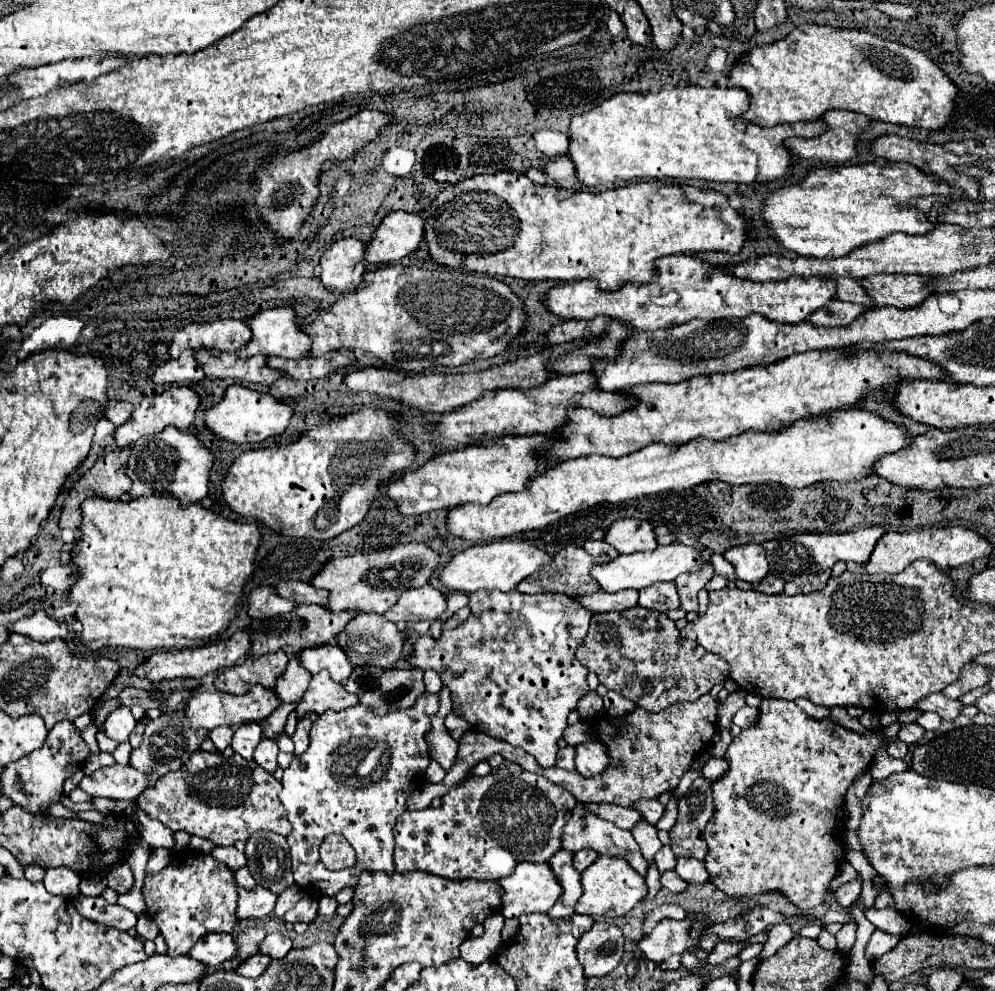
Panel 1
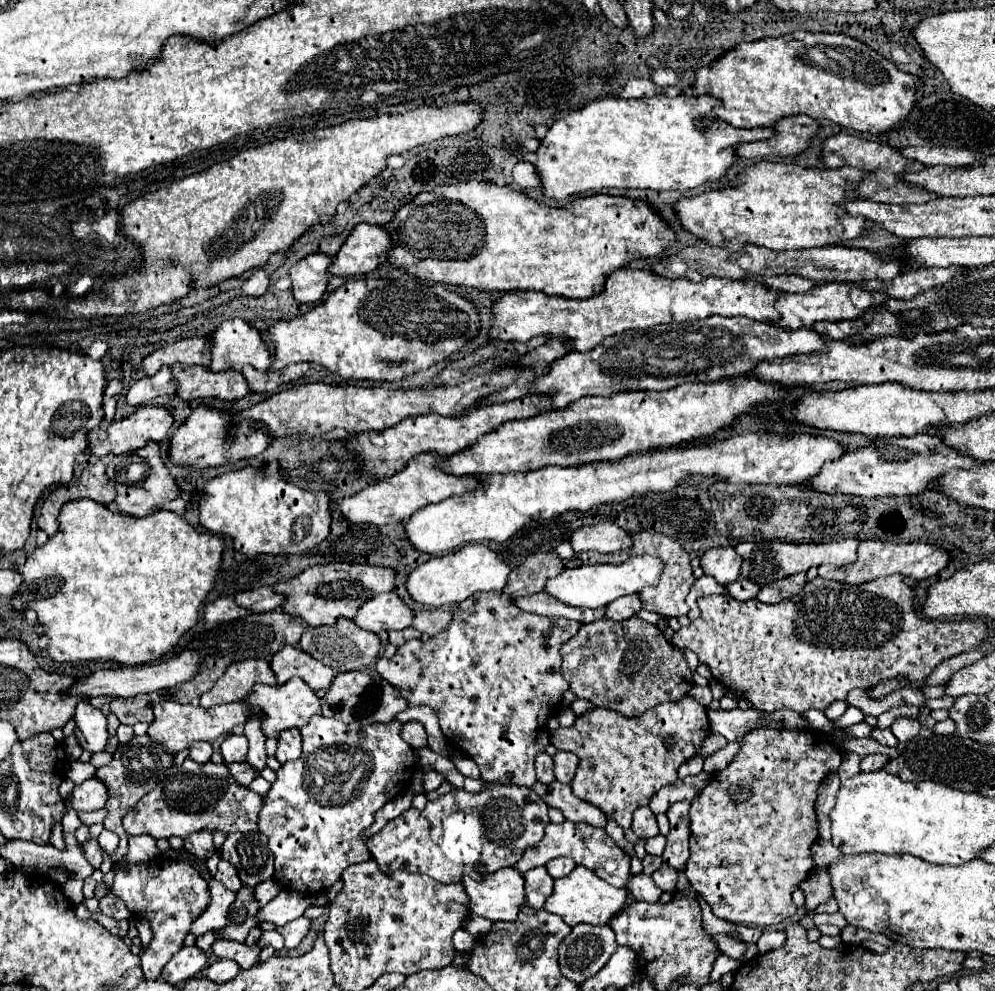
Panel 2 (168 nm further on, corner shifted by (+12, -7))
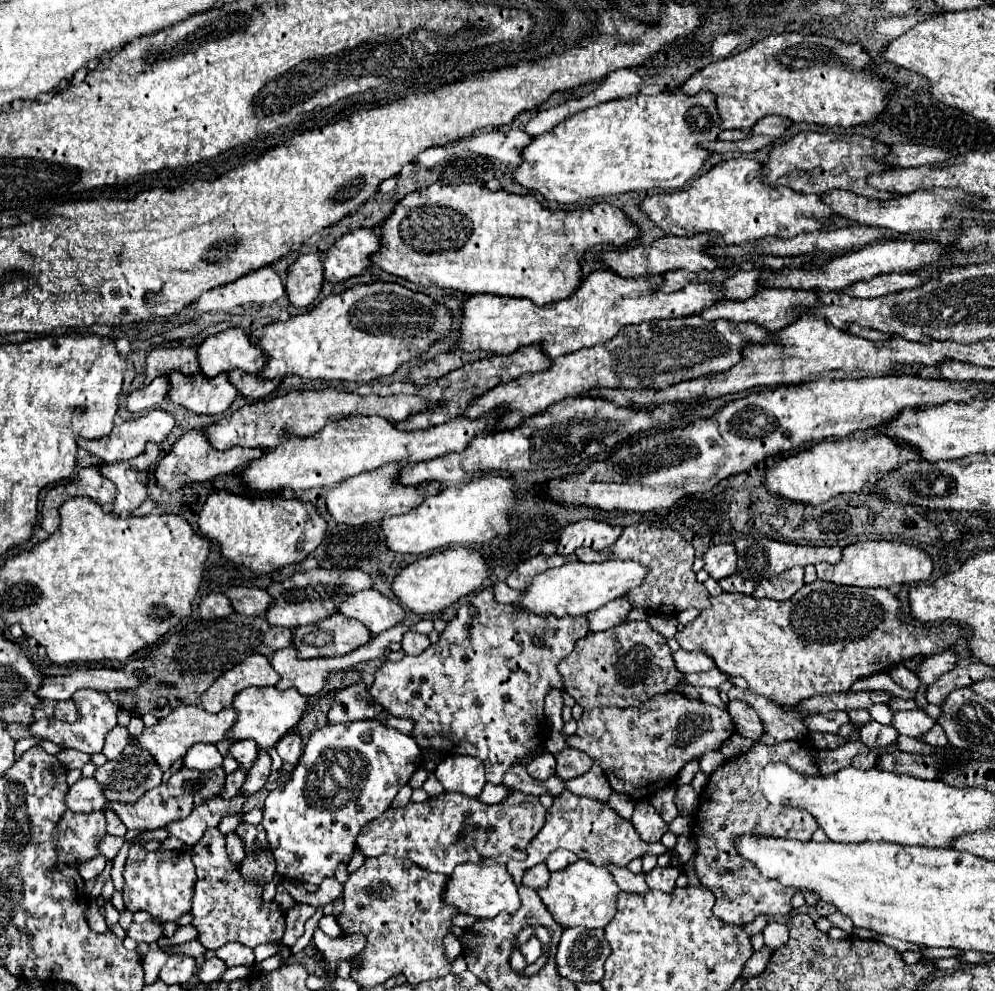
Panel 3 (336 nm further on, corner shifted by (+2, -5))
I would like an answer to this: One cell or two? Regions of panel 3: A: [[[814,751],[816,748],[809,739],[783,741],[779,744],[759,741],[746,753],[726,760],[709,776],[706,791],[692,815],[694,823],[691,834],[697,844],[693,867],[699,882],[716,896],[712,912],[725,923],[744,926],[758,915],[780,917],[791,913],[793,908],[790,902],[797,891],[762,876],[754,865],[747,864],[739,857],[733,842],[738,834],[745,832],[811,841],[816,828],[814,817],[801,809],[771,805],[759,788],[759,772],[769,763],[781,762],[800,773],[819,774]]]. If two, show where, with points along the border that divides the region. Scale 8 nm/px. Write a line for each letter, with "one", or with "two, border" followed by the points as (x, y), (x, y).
A: one

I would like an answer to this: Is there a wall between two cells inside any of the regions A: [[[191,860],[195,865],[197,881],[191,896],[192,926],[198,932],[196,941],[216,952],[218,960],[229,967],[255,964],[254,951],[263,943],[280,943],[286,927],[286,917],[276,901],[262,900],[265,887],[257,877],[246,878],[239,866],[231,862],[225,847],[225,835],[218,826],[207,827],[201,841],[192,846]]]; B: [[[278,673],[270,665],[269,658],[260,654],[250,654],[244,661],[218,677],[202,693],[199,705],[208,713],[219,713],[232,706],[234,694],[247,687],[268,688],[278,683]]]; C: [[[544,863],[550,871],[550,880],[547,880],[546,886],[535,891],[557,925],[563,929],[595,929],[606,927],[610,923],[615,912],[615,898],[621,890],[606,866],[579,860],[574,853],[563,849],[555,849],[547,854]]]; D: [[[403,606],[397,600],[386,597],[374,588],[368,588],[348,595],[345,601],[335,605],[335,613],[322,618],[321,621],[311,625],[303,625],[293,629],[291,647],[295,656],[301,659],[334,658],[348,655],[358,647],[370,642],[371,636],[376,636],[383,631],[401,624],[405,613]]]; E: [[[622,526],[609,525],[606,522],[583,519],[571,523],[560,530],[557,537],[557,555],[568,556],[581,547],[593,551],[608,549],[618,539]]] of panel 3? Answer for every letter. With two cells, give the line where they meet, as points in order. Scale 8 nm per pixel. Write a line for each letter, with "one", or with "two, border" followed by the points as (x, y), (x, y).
A: two, border (252, 949), (237, 941), (229, 941), (214, 950)
B: one
C: two, border (578, 860), (564, 868), (550, 872)
D: two, border (335, 612), (337, 611), (351, 619), (356, 619), (371, 635)
E: one

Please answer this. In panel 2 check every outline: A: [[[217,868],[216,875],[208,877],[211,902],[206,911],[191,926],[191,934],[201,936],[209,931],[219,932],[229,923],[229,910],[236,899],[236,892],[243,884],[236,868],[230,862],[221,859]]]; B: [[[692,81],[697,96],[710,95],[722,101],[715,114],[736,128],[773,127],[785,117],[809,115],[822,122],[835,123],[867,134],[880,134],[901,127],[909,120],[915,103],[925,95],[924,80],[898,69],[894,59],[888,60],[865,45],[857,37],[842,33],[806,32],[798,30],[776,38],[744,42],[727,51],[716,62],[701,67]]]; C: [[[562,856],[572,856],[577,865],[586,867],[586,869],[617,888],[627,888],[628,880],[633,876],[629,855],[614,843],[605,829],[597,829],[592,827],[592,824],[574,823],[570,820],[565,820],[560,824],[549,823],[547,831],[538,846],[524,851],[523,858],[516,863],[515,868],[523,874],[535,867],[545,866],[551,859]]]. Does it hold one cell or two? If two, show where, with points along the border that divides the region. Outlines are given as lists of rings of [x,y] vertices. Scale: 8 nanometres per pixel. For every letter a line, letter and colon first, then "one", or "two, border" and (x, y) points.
A: two, border (213, 877), (224, 885), (235, 892)
B: one
C: one

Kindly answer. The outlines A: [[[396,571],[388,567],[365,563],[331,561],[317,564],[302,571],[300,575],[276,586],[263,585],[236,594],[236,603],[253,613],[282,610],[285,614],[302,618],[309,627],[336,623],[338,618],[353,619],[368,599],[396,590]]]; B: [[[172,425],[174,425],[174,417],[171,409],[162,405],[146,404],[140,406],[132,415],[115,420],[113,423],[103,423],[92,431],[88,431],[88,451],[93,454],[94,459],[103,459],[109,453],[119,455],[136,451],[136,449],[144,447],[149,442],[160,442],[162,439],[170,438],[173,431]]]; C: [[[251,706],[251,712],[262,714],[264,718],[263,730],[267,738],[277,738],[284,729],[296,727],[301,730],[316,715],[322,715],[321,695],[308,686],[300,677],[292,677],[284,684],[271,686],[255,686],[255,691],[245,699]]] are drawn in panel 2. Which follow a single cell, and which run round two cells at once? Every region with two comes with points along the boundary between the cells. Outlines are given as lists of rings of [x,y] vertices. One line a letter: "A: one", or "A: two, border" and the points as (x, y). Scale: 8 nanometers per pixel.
A: two, border (274, 586), (278, 592), (281, 592), (286, 597), (280, 607), (281, 609)
B: one
C: one

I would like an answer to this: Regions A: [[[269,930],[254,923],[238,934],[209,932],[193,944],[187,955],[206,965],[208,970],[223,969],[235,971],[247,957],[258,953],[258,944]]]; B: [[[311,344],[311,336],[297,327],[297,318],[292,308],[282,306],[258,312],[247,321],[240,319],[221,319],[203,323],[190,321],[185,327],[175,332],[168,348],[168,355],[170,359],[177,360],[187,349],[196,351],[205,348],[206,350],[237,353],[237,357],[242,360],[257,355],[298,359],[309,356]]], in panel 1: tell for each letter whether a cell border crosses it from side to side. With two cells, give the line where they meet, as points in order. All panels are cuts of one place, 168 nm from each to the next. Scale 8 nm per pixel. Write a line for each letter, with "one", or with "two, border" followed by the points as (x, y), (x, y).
A: two, border (234, 934), (232, 937), (236, 952), (232, 957), (226, 959), (220, 967)
B: two, border (247, 321), (247, 326), (251, 332), (250, 338), (236, 352)

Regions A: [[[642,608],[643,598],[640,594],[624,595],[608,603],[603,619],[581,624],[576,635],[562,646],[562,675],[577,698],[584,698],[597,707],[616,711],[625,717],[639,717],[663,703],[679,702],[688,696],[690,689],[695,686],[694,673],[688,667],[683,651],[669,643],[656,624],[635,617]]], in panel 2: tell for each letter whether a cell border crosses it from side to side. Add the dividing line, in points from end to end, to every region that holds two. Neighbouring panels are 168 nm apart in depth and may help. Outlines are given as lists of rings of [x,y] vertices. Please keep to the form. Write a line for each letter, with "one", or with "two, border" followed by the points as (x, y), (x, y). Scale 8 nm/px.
A: two, border (605, 616), (614, 620), (624, 620), (632, 615), (634, 616)

